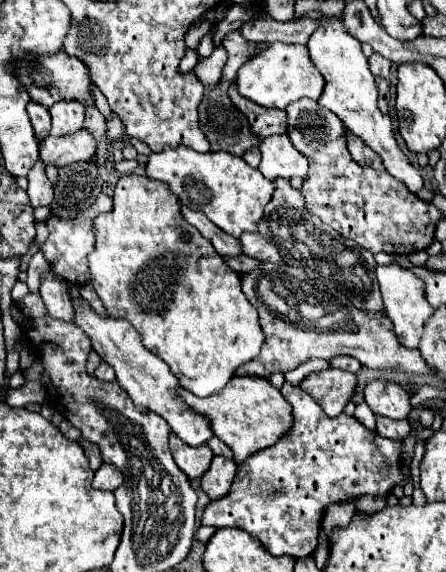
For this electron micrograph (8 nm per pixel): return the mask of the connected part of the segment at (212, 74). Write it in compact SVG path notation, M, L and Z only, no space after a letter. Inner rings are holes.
M215 46L213 54L209 58L199 58L191 72L201 80L203 86L211 86L219 82L221 68L225 66L225 62L227 62L227 50L223 46Z

